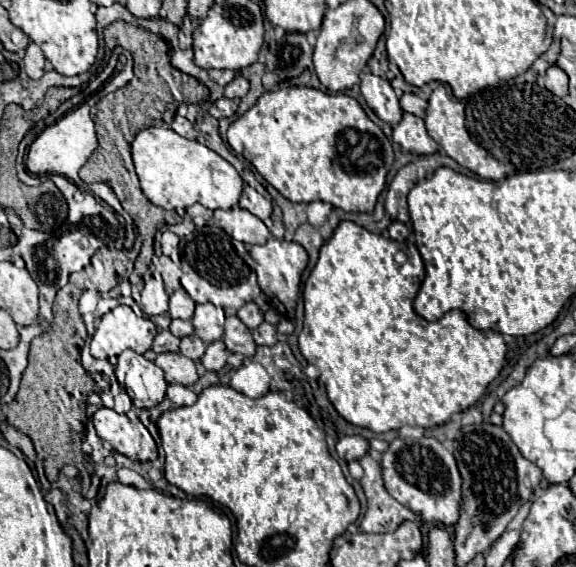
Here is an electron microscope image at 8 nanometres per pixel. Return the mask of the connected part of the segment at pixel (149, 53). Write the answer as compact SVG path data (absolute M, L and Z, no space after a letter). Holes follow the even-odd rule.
M115 21L105 27L103 39L105 39L105 47L111 51L117 45L130 51L134 60L134 77L126 86L106 95L96 104L93 120L98 137L98 147L89 157L89 161L81 167L79 177L85 183L97 183L97 181L107 183L115 191L123 209L133 217L137 231L143 239L143 247L141 247L141 253L134 263L134 271L143 276L151 265L153 237L155 237L157 229L162 225L181 223L183 219L175 211L155 207L143 195L131 156L131 141L135 139L135 135L139 131L145 128L172 123L175 112L174 109L171 110L171 107L177 107L181 103L198 104L207 101L209 89L203 83L199 83L195 77L174 68L170 64L169 48L165 41L148 30L123 23L123 21ZM135 63L147 63L147 77L149 77L147 83L139 81L139 77L135 75Z

